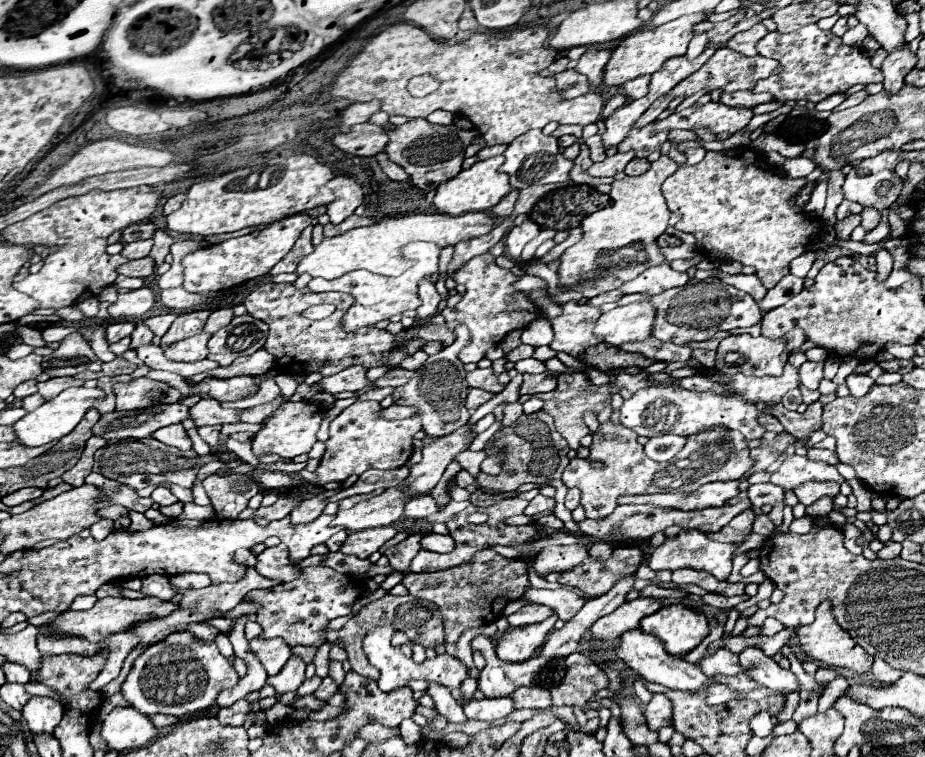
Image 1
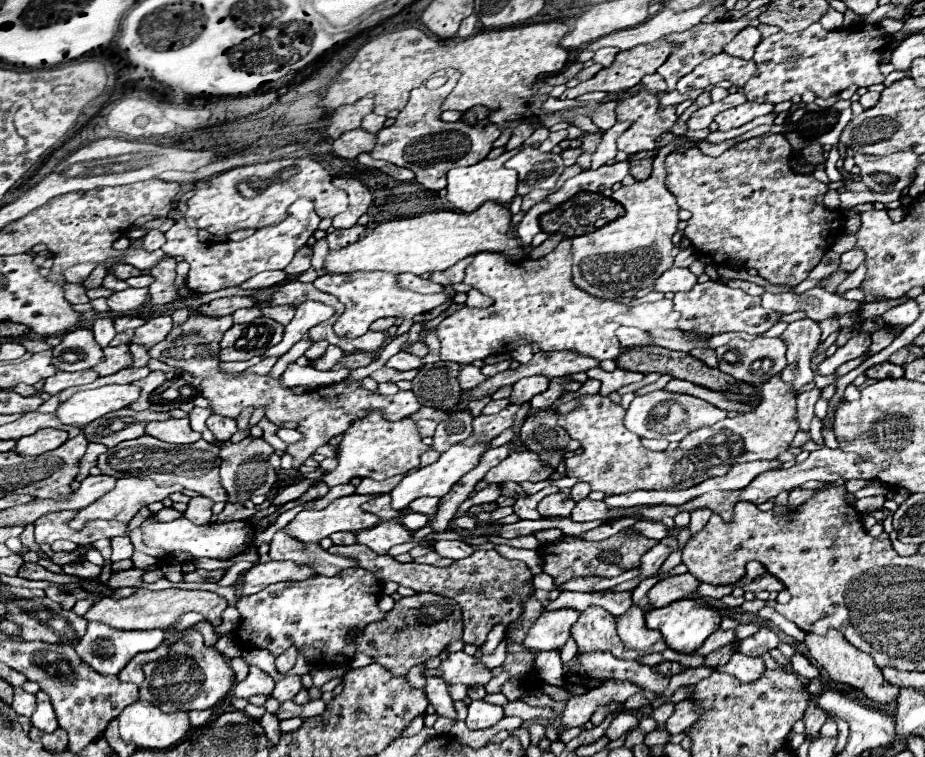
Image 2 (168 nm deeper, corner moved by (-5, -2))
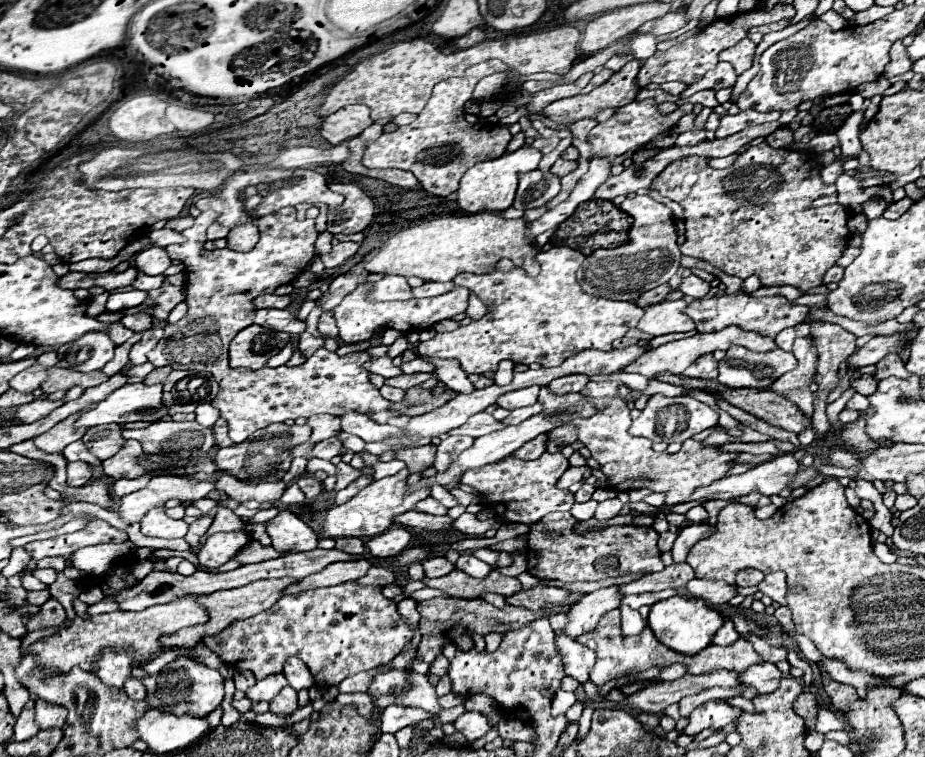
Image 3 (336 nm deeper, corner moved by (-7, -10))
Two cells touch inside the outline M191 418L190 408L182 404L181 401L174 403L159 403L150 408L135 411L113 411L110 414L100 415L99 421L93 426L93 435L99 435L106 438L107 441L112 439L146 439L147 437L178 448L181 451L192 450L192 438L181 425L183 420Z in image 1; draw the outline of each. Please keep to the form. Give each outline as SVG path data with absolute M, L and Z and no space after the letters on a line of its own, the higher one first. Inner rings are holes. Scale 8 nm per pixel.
M181 401L159 403L150 408L135 411L113 411L100 415L99 421L93 426L93 435L112 439L146 439L152 437L159 428L173 424L182 424L191 418L190 408Z
M181 424L159 428L153 433L152 438L181 451L192 450L192 438L189 438L186 429Z

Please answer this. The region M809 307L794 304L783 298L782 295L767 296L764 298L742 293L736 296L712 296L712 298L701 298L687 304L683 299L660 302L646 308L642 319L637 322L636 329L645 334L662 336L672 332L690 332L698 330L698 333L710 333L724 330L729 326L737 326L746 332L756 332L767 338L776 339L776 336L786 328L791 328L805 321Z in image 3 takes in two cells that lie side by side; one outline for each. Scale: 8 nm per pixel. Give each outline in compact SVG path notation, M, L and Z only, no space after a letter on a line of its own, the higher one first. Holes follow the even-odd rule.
M742 293L736 296L723 295L697 299L685 305L684 311L694 321L698 333L716 332L729 326L737 326L746 332L756 332L767 338L776 339L782 330L805 321L809 307L794 304L782 295L753 298L749 294Z
M683 299L652 305L646 308L636 329L652 337L695 330L694 321L685 314L685 305Z

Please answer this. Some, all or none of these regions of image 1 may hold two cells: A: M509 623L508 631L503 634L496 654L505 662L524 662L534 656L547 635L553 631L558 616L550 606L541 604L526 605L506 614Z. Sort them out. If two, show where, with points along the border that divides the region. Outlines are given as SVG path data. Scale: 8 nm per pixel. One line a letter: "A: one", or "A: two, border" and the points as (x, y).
A: two, border (553, 613), (538, 622), (522, 627), (510, 627)

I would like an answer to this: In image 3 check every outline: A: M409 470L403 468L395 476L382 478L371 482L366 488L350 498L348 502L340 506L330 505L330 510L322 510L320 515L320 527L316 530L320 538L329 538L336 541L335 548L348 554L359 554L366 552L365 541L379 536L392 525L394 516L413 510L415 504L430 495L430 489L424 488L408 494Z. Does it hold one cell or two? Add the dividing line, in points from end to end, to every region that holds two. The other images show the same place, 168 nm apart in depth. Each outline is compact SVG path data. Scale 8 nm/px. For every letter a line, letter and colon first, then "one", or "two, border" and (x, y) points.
A: two, border (335, 540), (338, 537), (359, 537), (364, 541)

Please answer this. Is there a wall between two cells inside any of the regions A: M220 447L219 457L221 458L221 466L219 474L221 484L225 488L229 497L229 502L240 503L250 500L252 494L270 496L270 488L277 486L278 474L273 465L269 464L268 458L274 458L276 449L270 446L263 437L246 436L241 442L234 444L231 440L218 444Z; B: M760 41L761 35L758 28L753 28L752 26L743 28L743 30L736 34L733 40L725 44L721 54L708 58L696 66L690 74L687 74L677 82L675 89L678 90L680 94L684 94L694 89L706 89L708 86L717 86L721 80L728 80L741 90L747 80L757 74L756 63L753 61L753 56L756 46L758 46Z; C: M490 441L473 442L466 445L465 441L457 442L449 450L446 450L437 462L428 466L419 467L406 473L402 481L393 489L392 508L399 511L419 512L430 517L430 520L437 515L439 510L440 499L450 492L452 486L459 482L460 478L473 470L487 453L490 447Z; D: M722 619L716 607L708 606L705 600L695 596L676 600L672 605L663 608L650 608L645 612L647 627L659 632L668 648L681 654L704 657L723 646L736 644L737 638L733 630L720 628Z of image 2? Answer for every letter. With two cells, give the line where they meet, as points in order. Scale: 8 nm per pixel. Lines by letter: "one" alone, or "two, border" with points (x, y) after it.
A: one
B: two, border (722, 51), (741, 59), (752, 60)
C: two, border (440, 498), (434, 496), (416, 497), (407, 506), (407, 510)
D: two, border (719, 628), (705, 640), (693, 653)

